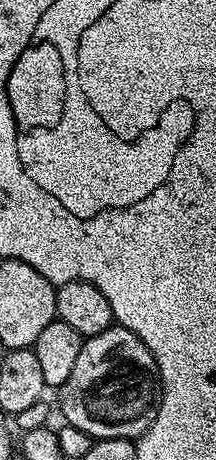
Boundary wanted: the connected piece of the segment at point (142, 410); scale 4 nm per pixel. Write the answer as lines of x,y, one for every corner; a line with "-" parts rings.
112,326
101,330
101,334
86,337
81,346
81,354
77,354
77,363
73,365
69,378
65,378
62,388
58,389
59,408
63,411
63,420
77,426
77,430
85,430
97,440
105,438
129,438
135,440
143,435
145,430
157,418
157,410
163,397
163,383
159,377
159,367
149,354
145,342
137,338
129,330

